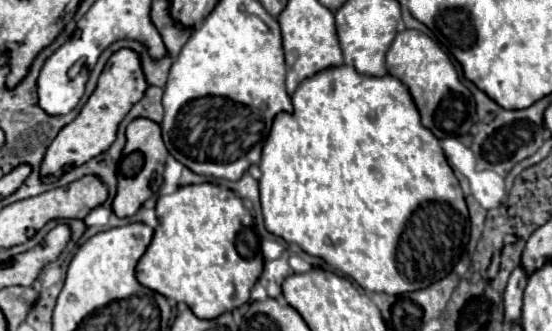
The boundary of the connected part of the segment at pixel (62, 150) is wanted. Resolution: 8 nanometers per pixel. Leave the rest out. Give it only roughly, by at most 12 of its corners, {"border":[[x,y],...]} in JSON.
{"border":[[113,53],[57,133],[41,181],[107,151],[147,91],[137,53]]}

